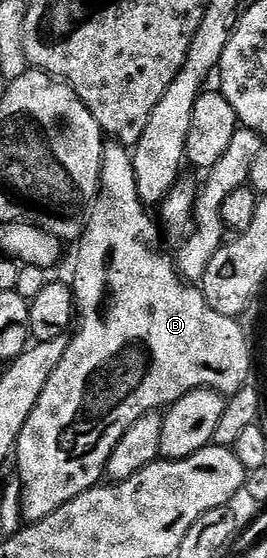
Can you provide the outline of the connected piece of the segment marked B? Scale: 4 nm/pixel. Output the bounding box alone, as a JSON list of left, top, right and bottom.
[16,140,251,523]

